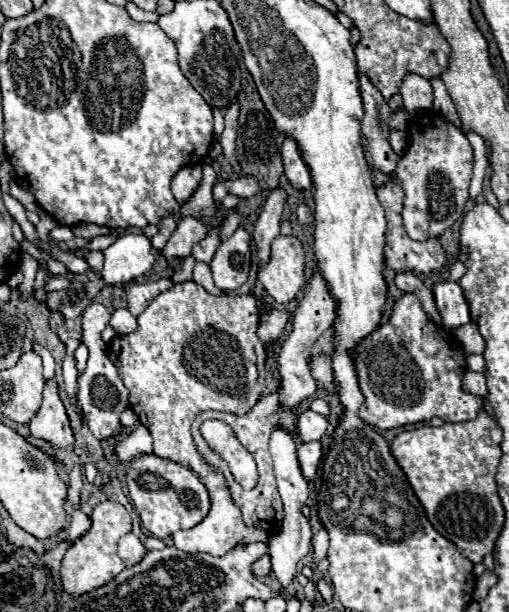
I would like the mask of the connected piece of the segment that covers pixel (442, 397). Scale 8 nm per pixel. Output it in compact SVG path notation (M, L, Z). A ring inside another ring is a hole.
M403 294L393 306L389 322L381 324L375 332L355 344L353 362L359 388L365 398L359 408L359 418L377 430L391 430L407 424L429 422L433 416L439 416L443 422L467 422L473 420L483 406L483 398L471 396L461 388L467 364L459 340L429 320L415 294Z

